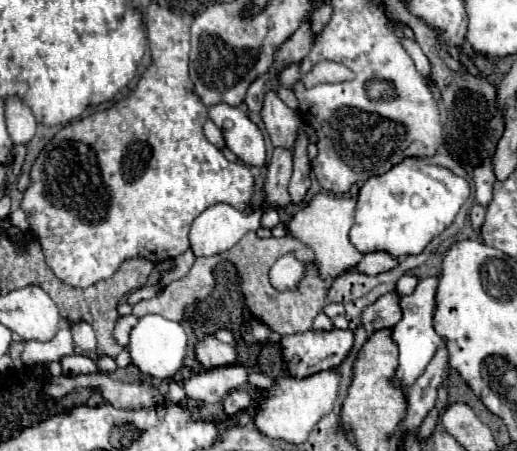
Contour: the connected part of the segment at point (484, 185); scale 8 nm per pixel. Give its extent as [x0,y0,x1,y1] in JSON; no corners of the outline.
[474,161,496,209]

